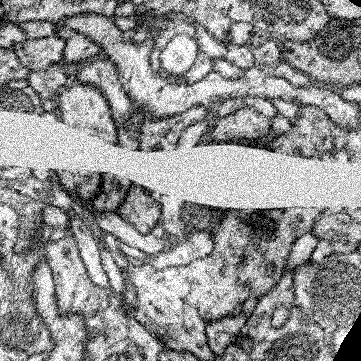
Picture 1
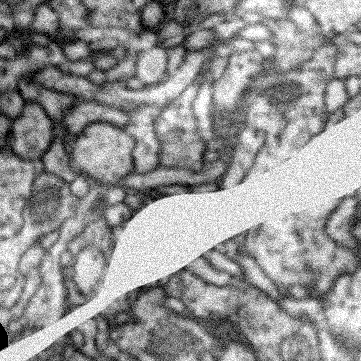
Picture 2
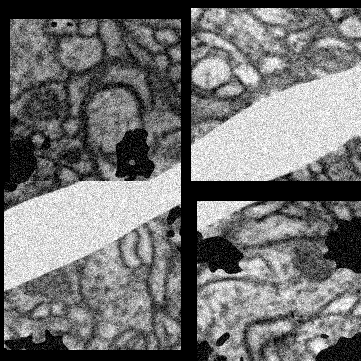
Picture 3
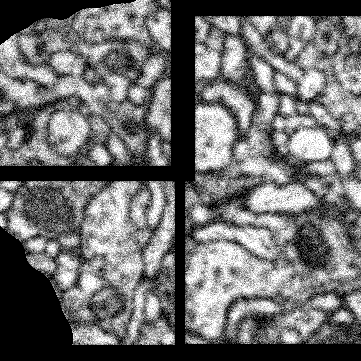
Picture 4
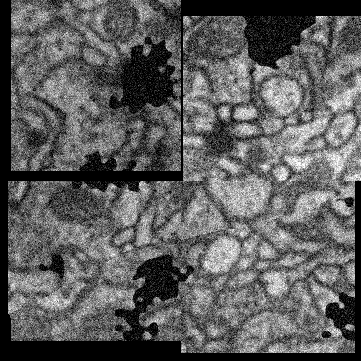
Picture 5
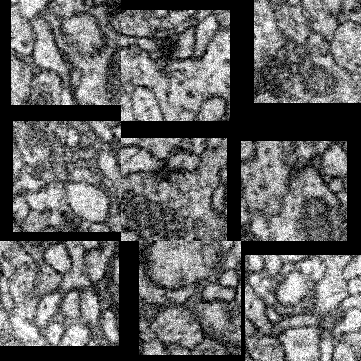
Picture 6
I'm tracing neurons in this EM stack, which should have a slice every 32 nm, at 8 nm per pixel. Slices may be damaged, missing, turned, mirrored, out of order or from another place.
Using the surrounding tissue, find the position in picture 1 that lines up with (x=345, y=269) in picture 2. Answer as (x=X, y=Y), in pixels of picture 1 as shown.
(x=200, y=360)

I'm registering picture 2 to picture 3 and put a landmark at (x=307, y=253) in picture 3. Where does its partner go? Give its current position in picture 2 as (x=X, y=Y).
(x=266, y=88)

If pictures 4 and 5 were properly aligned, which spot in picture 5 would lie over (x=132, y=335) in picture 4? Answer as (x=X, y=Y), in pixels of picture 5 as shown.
(x=79, y=25)

